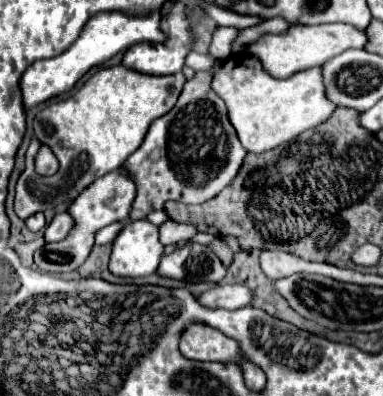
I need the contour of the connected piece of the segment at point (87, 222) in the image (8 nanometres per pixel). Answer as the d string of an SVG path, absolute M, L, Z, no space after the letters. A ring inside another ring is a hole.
M115 169L113 173L93 181L93 185L83 189L81 195L69 207L69 215L75 221L69 235L59 243L47 243L39 251L35 251L35 263L39 265L39 269L51 273L67 273L83 265L83 261L91 253L91 247L95 245L95 233L115 221L127 221L133 199L135 199L135 185L123 169Z

